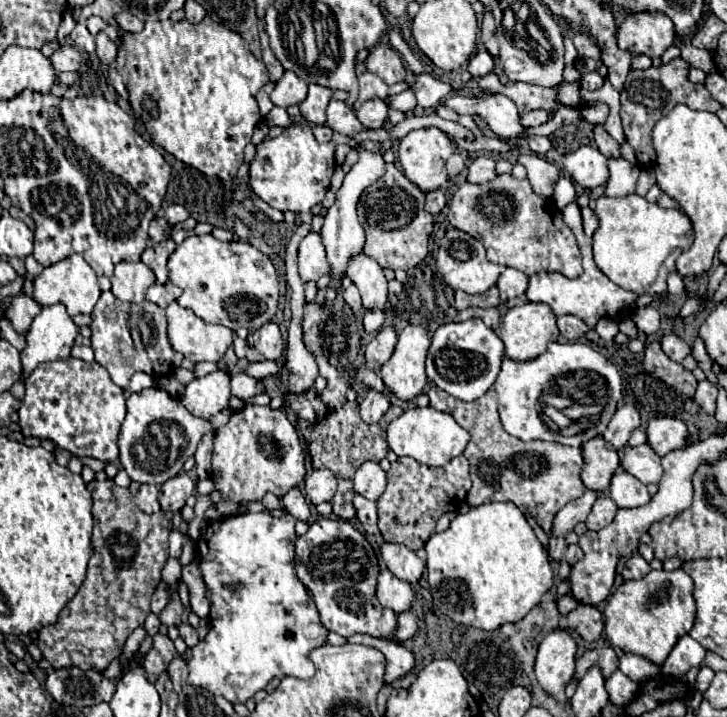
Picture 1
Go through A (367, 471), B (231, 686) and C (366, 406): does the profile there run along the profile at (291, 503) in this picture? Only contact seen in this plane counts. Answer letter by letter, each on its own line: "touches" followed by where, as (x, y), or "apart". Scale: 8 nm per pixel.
A: apart
B: touches (291, 515)
C: apart

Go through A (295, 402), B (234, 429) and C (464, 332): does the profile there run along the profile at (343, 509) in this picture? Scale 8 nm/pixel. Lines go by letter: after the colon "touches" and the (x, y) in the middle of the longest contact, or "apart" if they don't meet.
A: touches (307, 420)
B: touches (302, 441)
C: apart

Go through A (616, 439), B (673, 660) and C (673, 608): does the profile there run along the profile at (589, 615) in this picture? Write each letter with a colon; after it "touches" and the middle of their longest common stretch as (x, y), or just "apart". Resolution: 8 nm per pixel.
A: apart
B: apart
C: touches (604, 624)

